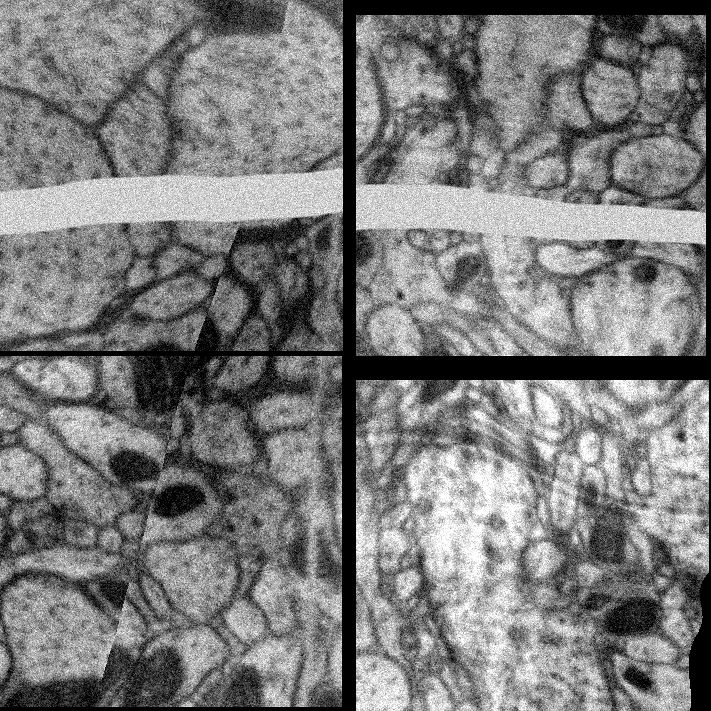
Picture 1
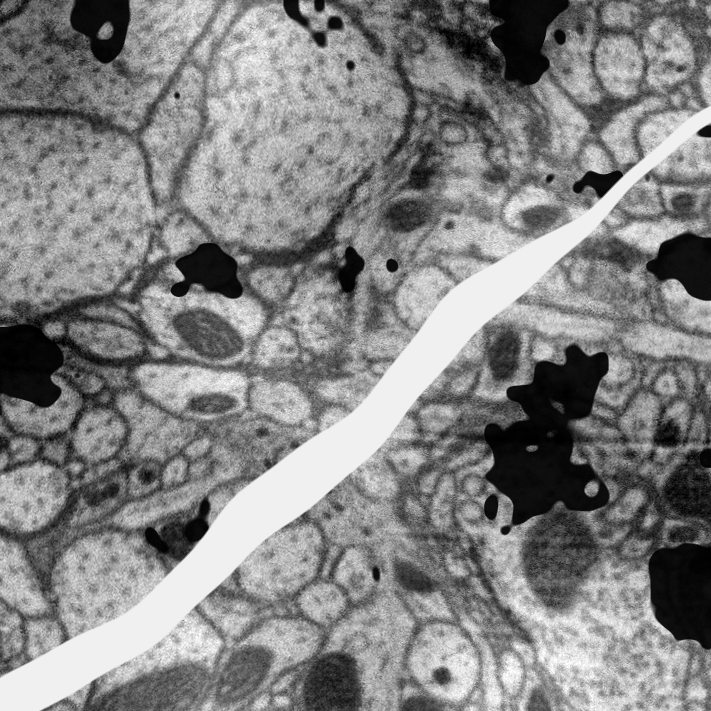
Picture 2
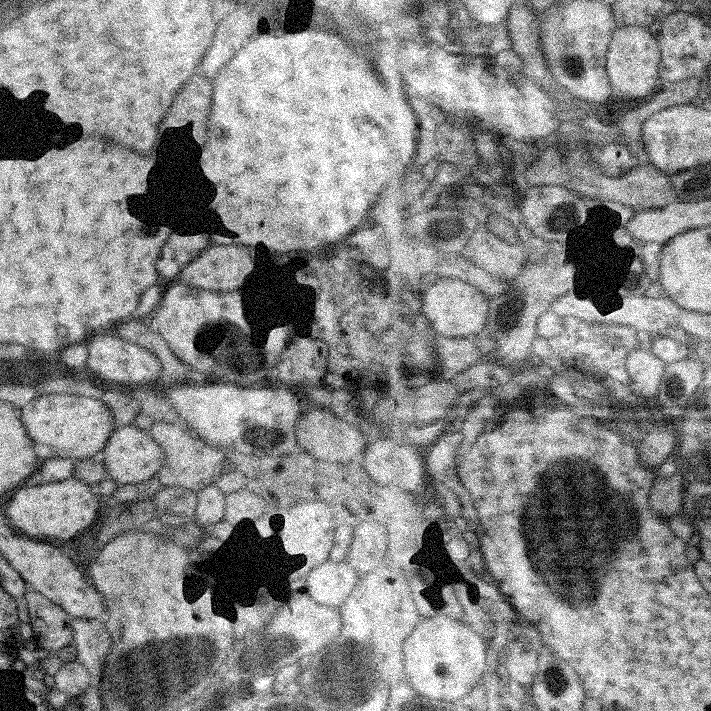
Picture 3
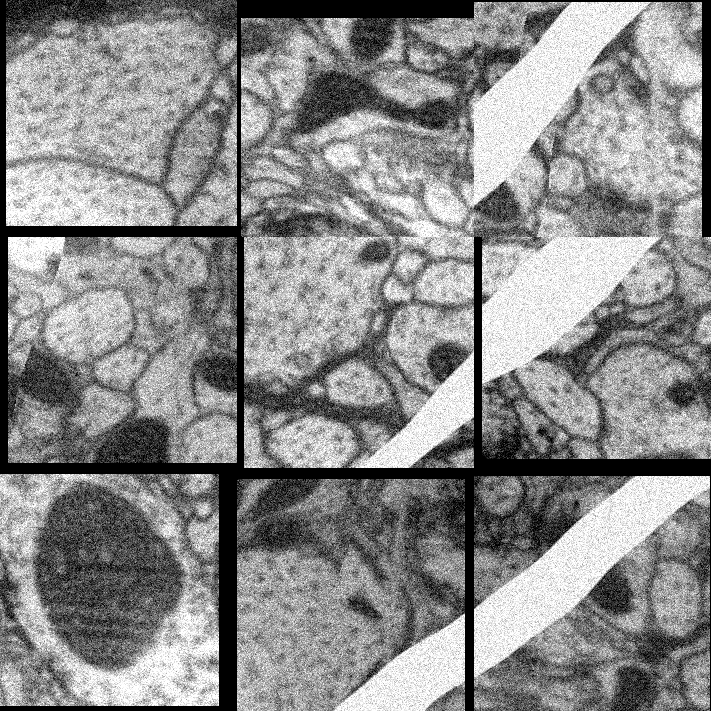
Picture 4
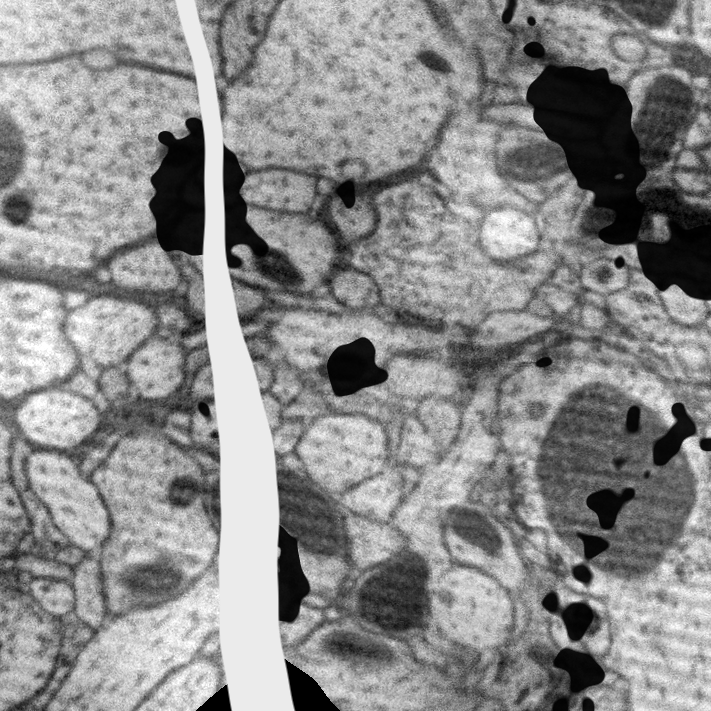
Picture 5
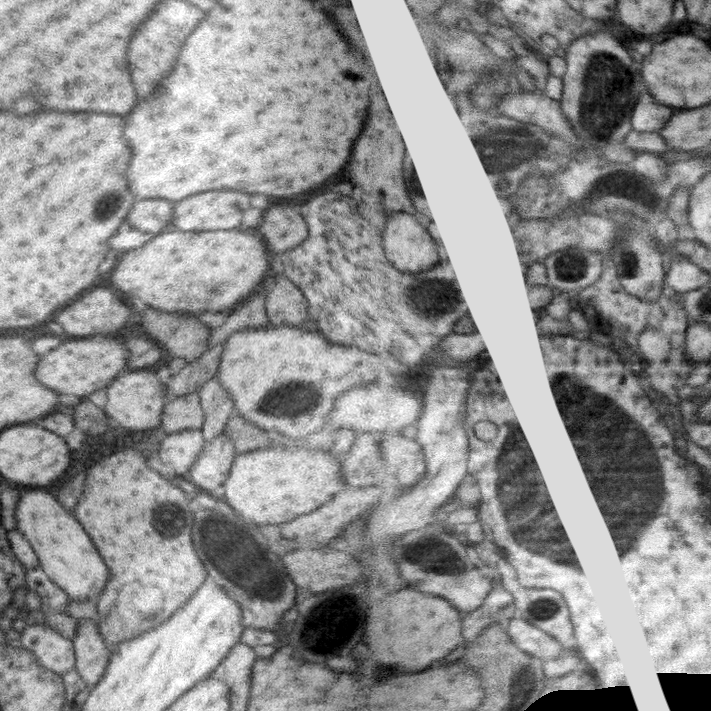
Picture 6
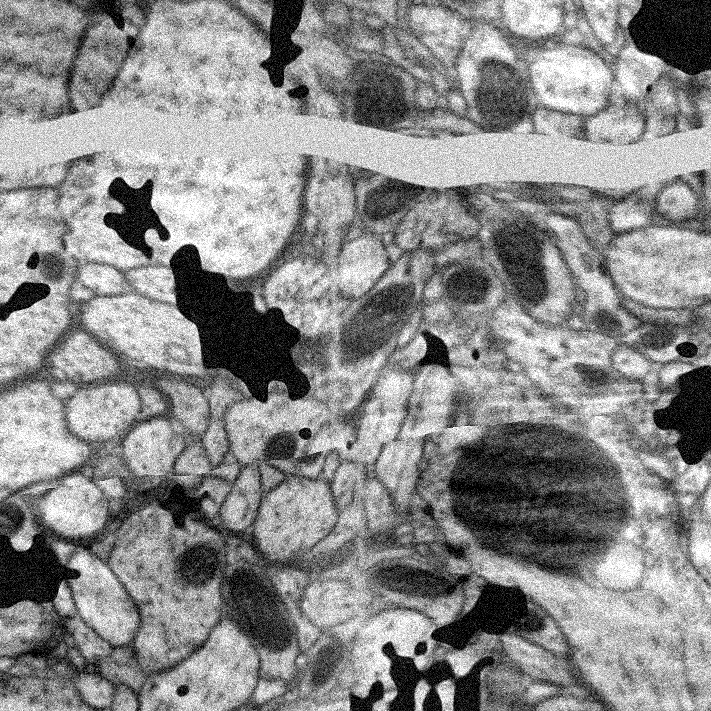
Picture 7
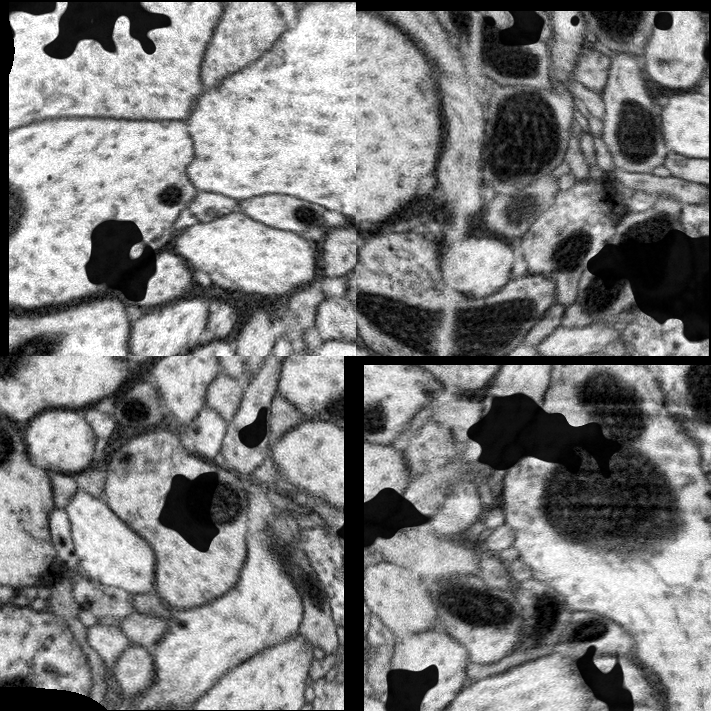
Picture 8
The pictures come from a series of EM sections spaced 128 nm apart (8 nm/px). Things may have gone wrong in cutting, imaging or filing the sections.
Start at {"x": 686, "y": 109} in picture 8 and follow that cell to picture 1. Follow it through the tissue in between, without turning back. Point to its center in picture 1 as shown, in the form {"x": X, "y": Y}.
{"x": 664, "y": 167}

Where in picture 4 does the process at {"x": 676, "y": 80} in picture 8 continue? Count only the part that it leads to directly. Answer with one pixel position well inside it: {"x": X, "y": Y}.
{"x": 677, "y": 597}

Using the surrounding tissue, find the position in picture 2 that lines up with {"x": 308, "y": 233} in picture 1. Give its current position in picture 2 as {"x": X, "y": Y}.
{"x": 336, "y": 241}

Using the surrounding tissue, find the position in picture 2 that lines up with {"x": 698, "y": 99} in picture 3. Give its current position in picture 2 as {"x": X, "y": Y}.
{"x": 679, "y": 101}

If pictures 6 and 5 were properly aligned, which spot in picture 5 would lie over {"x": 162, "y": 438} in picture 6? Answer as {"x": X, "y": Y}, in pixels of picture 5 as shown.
{"x": 192, "y": 406}

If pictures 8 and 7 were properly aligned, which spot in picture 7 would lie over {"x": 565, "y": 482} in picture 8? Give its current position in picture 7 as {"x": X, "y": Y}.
{"x": 473, "y": 481}

